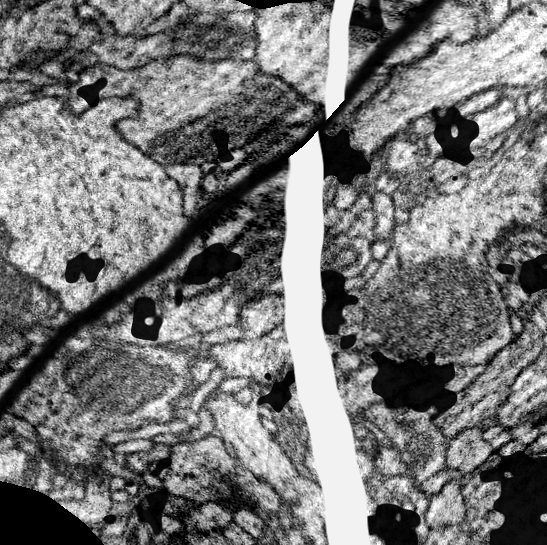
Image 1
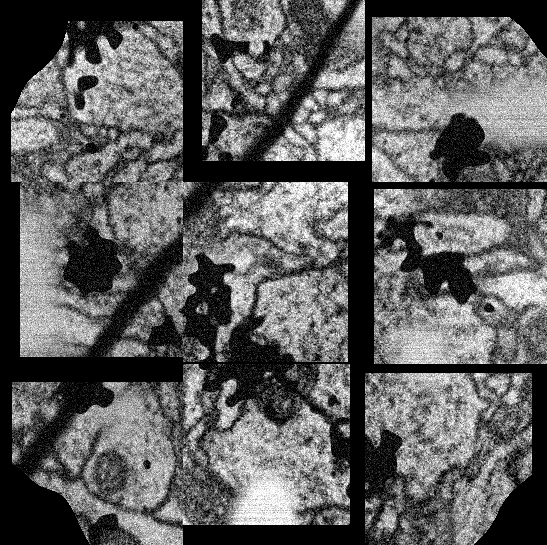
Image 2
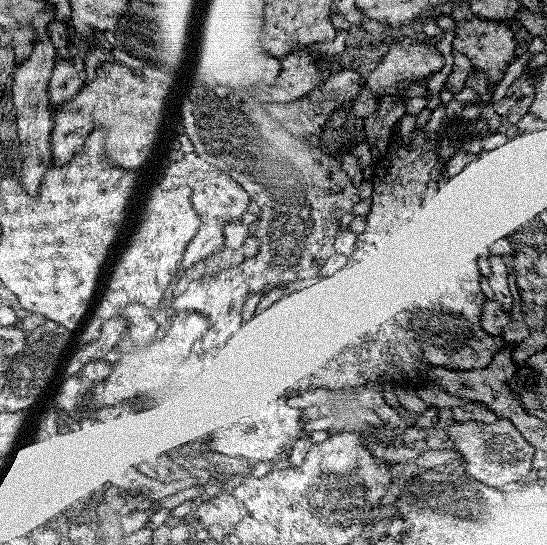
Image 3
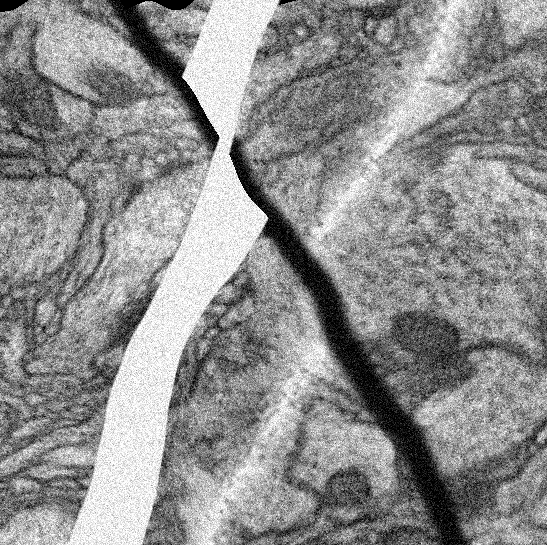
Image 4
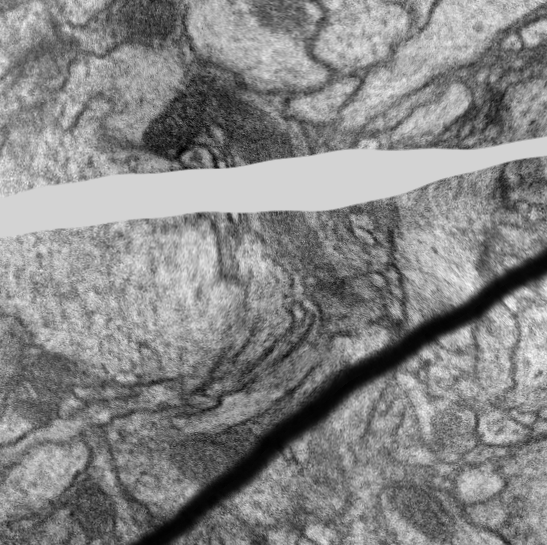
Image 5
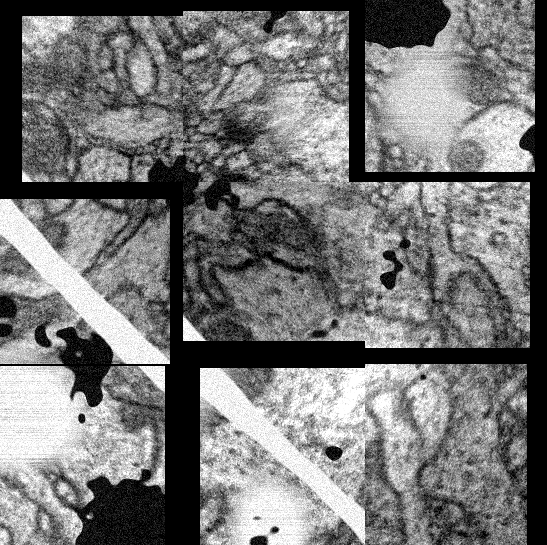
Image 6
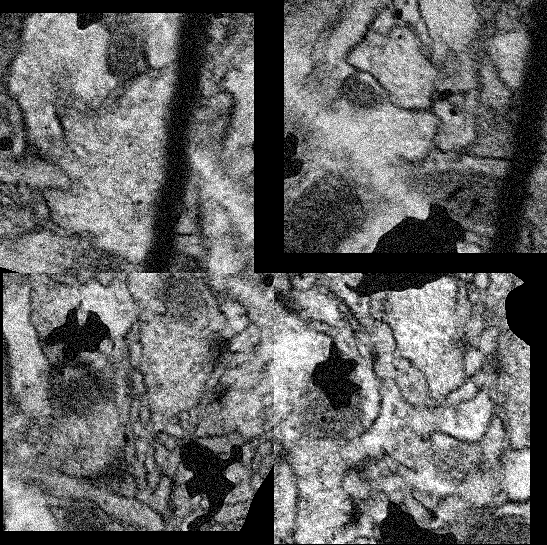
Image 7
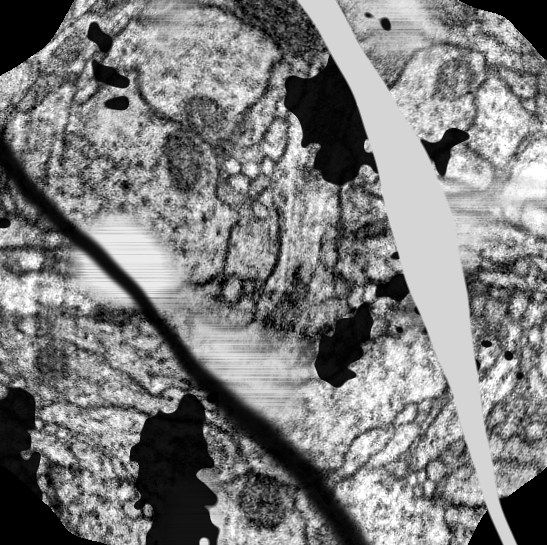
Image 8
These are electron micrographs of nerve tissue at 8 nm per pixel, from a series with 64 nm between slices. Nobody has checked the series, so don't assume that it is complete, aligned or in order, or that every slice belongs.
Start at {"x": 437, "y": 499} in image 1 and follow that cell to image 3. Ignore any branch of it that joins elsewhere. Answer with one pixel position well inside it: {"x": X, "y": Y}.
{"x": 539, "y": 493}

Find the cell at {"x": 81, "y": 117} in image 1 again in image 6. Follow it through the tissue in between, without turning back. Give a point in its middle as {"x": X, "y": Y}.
{"x": 306, "y": 432}

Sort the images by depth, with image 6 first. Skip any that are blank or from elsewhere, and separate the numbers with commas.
6, 4, 8, 2, 3, 7, 5, 1

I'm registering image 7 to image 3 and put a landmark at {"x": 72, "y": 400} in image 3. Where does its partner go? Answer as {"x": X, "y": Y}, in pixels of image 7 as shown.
{"x": 41, "y": 464}

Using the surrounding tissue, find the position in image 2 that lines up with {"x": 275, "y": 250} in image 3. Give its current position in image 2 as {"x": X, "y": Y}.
{"x": 216, "y": 227}

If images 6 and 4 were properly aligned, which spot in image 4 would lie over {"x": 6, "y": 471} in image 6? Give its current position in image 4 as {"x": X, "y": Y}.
{"x": 534, "y": 496}

